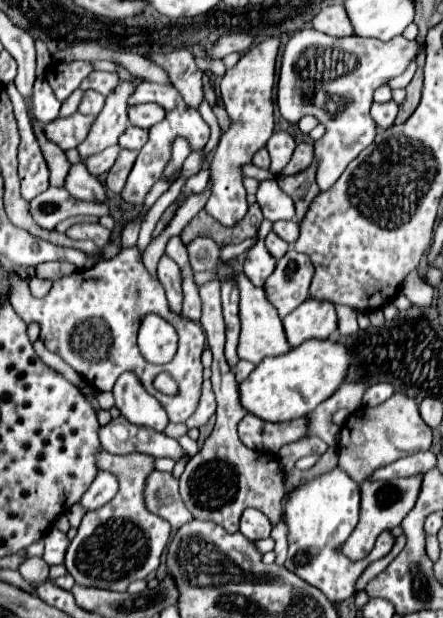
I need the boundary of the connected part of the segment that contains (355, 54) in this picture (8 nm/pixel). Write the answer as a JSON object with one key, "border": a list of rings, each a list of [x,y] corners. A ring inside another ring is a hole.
{"border":[[[301,29],[297,31],[285,45],[283,61],[281,61],[281,75],[277,83],[277,107],[281,117],[289,123],[297,123],[303,115],[315,115],[325,127],[327,133],[323,139],[315,141],[315,157],[319,159],[317,169],[317,185],[321,191],[327,191],[345,171],[345,167],[367,147],[373,143],[377,135],[377,125],[369,115],[369,107],[373,103],[373,91],[387,83],[391,77],[401,75],[409,63],[419,53],[419,43],[409,41],[405,37],[393,37],[391,41],[383,43],[371,37],[327,37],[325,33],[317,33],[315,29]]]}

